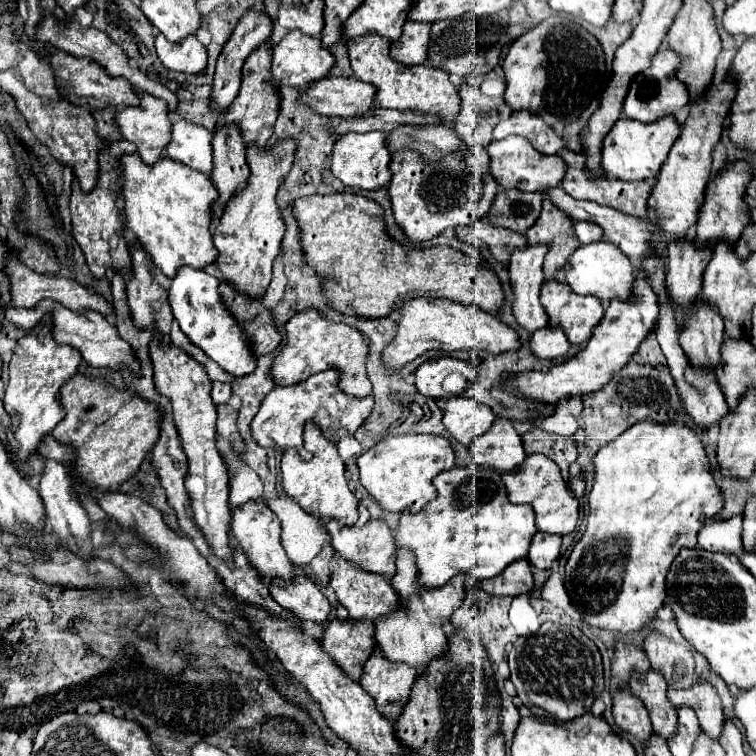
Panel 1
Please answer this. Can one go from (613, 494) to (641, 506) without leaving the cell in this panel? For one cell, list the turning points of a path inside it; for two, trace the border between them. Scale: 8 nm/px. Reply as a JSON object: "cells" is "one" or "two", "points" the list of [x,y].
{"cells":"one","points":[[627,503]]}

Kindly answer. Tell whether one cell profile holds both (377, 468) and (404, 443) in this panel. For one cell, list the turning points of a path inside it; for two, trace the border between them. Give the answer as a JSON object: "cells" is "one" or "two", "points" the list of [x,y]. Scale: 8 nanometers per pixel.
{"cells":"one","points":[[390,458]]}

